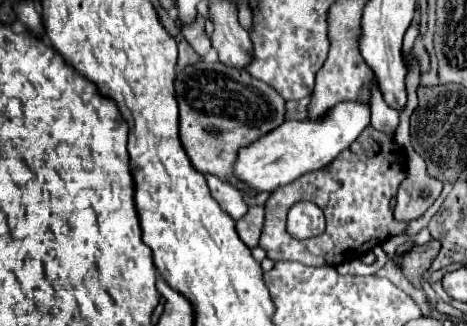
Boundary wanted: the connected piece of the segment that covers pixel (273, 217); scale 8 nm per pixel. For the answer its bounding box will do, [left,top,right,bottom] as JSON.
[258,125,408,267]

